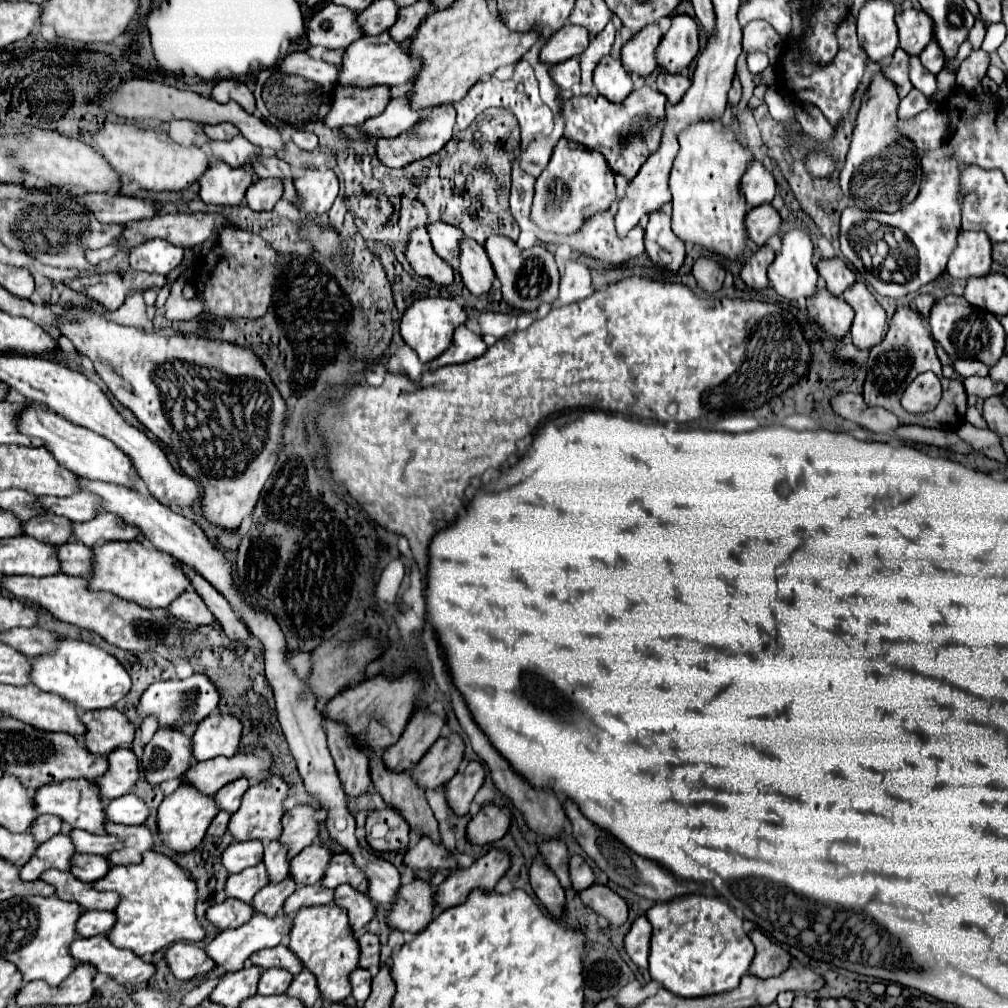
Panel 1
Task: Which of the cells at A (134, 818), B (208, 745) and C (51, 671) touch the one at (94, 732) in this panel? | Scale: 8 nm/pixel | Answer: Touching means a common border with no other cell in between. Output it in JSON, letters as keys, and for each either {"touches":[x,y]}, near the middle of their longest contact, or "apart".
{"A":"apart","B":"apart","C":{"touches":[97,709]}}

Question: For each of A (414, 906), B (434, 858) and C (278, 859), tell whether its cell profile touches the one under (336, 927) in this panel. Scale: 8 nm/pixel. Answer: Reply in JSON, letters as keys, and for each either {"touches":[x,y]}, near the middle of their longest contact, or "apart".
{"A":"apart","B":"apart","C":"apart"}

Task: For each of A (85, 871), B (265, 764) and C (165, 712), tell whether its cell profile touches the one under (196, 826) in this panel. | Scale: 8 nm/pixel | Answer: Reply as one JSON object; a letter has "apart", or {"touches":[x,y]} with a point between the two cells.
{"A":"apart","B":{"touches":[197,787]},"C":"apart"}

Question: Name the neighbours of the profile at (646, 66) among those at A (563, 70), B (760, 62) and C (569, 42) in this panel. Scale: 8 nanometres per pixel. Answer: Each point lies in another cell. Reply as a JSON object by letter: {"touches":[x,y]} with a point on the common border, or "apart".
{"A":"apart","B":"apart","C":"apart"}

